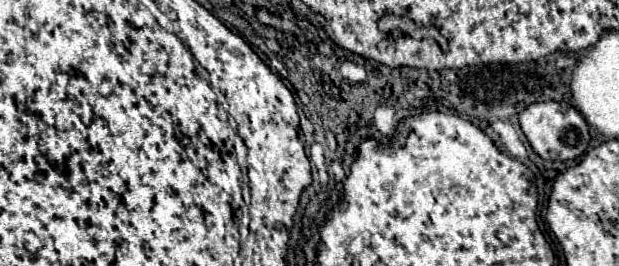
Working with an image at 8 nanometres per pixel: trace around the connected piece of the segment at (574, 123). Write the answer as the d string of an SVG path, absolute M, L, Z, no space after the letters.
M556 101L532 103L518 115L518 123L520 123L520 129L526 135L528 143L532 145L534 153L538 153L546 161L576 159L586 151L588 141L590 141L588 125L586 125L584 117L568 103L556 103Z

